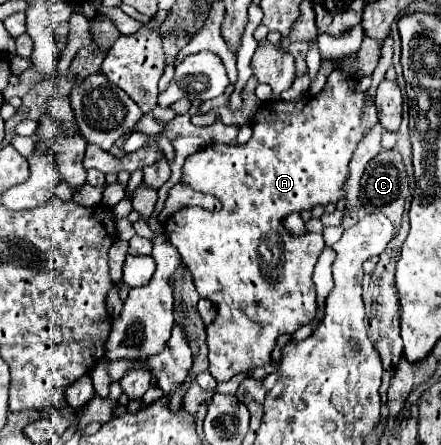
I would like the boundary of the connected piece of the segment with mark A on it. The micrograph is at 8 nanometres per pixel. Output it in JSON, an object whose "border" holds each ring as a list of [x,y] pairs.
{"border":[[[345,55],[337,61],[323,61],[321,67],[319,67],[319,73],[317,77],[311,81],[311,91],[299,99],[299,101],[263,101],[257,109],[257,113],[253,115],[251,119],[251,129],[253,129],[253,135],[251,139],[245,143],[245,145],[223,145],[223,143],[211,143],[203,149],[199,149],[197,153],[189,155],[185,165],[183,165],[183,177],[181,181],[191,185],[195,191],[201,191],[201,193],[209,193],[213,197],[217,197],[221,201],[221,211],[207,211],[203,207],[183,207],[181,211],[177,211],[175,215],[171,215],[167,221],[165,221],[165,235],[167,239],[171,241],[173,247],[177,247],[177,251],[181,253],[181,259],[183,259],[183,265],[191,271],[193,275],[193,283],[197,287],[197,293],[203,297],[203,299],[209,299],[213,305],[217,305],[217,317],[211,325],[207,325],[207,345],[209,345],[209,373],[221,383],[221,381],[229,381],[233,375],[237,373],[245,373],[253,367],[259,367],[259,365],[267,365],[271,363],[271,351],[275,347],[275,339],[283,333],[295,333],[301,325],[307,325],[311,319],[315,319],[315,313],[317,313],[317,293],[315,293],[315,283],[313,283],[313,267],[317,263],[317,257],[319,253],[323,251],[325,243],[323,243],[323,235],[319,233],[305,233],[305,235],[299,235],[299,237],[293,237],[291,233],[287,233],[287,229],[283,227],[283,219],[289,215],[289,213],[295,213],[295,209],[313,209],[315,205],[329,205],[329,203],[337,203],[339,199],[345,197],[345,191],[343,191],[343,183],[345,179],[349,177],[349,161],[351,161],[351,155],[357,147],[357,143],[365,137],[365,133],[375,125],[379,123],[379,117],[377,117],[377,109],[373,105],[371,99],[365,97],[365,93],[359,93],[357,91],[357,85],[359,85],[359,75],[355,71],[355,65],[357,65],[357,55]]]}

